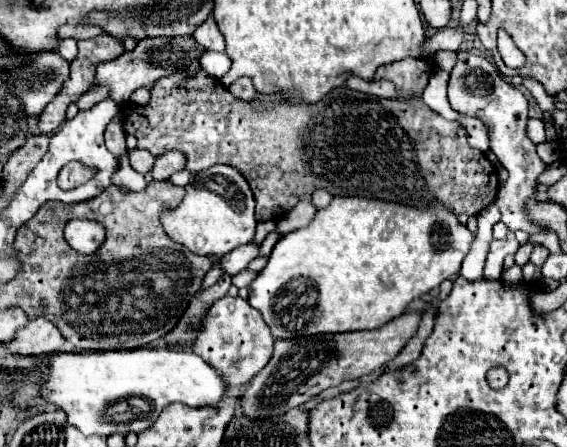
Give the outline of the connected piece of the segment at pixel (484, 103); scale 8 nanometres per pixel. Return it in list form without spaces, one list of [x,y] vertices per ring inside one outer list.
[[[458,52],[458,62],[450,72],[448,82],[448,102],[450,106],[460,112],[482,120],[490,130],[490,150],[498,156],[500,164],[508,170],[508,182],[499,186],[496,206],[502,212],[502,222],[508,226],[510,232],[524,230],[532,232],[548,232],[548,228],[536,224],[528,214],[526,206],[530,200],[536,200],[536,186],[538,176],[548,168],[536,154],[536,146],[526,136],[526,122],[528,122],[528,100],[526,96],[514,88],[512,84],[504,82],[498,70],[482,56],[470,52]]]

